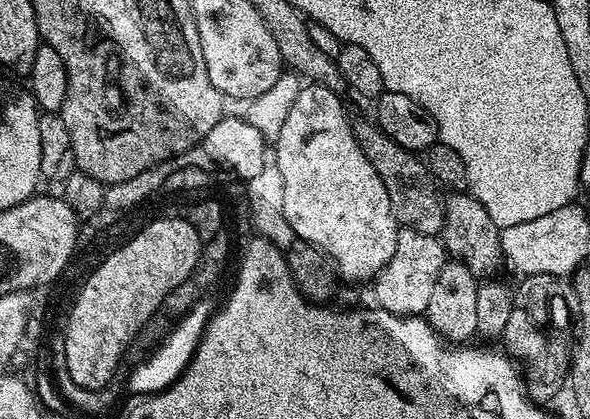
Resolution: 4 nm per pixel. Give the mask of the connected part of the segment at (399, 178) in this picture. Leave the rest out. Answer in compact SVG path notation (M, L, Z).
M355 122L353 129L360 149L364 149L364 157L372 161L372 169L380 173L380 181L384 181L384 189L388 189L388 201L398 224L408 229L416 229L416 233L438 235L446 216L444 195L438 182L430 176L425 162L415 152L396 145L396 141L388 137L388 133L378 128L377 122Z

